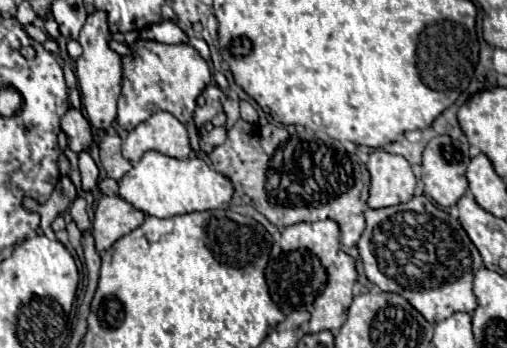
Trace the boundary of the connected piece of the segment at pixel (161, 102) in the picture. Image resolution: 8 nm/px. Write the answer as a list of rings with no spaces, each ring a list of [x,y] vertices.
[[[139,39],[131,45],[137,53],[135,59],[123,57],[123,91],[119,97],[119,113],[117,123],[133,131],[141,121],[147,121],[159,109],[173,113],[189,131],[191,147],[199,151],[199,135],[193,123],[193,111],[197,107],[197,95],[213,83],[211,69],[207,61],[199,55],[199,51],[191,45],[165,45],[157,41]]]

